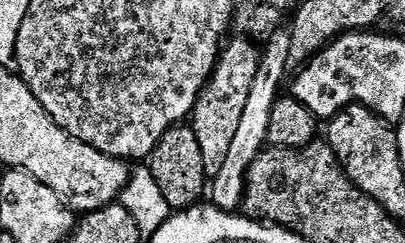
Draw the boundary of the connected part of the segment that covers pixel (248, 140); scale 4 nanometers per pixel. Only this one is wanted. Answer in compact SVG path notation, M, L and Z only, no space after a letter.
M279 30L265 41L258 58L256 79L252 81L252 91L248 94L248 102L244 105L244 114L240 117L240 126L232 141L228 159L220 169L220 174L212 178L208 188L213 207L223 208L225 212L237 213L242 206L242 196L246 192L246 175L252 162L268 144L268 121L272 118L272 106L283 91L282 83L286 80L288 69L288 50L292 50L289 31Z

